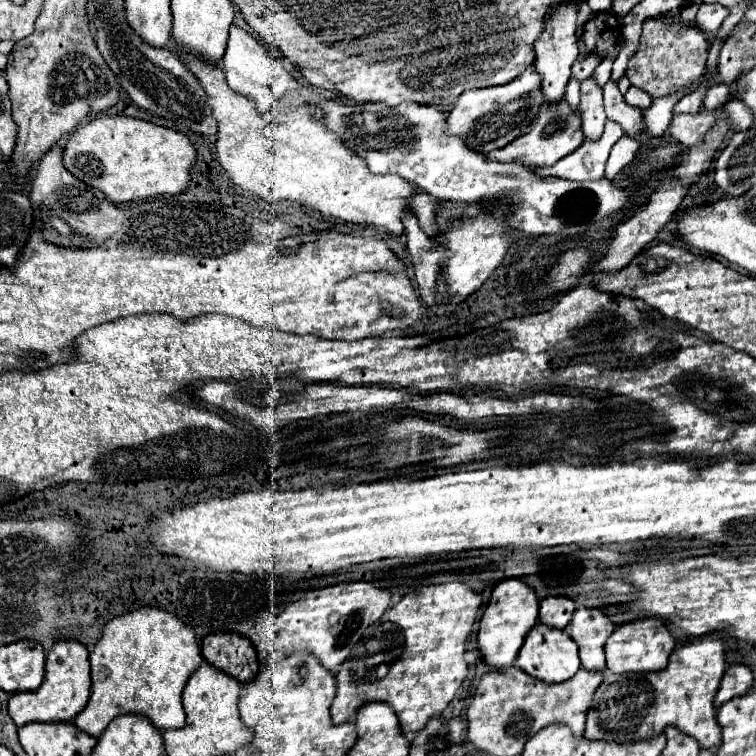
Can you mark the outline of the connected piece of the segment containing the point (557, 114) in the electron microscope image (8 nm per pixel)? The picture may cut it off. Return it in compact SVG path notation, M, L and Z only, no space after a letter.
M562 99L560 103L552 105L552 107L544 107L538 115L538 119L532 123L532 131L514 139L512 143L508 143L504 149L496 149L490 155L490 159L502 161L502 163L520 163L524 167L534 165L534 167L548 167L554 165L558 159L570 155L572 151L576 151L576 147L580 147L580 143L584 143L584 133L580 131L580 113L578 109L570 109L568 103Z

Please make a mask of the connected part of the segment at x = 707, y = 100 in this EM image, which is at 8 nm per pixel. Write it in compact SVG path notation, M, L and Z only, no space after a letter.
M714 83L714 85L710 85L708 91L706 91L706 97L704 97L704 109L706 109L706 111L720 109L720 107L728 101L728 97L730 97L728 91L730 91L730 89L724 87L724 83Z

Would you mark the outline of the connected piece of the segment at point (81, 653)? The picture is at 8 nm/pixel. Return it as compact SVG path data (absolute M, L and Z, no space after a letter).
M60 641L48 651L46 675L36 691L14 693L10 697L10 717L18 727L32 721L72 721L90 697L90 661L88 649L76 641Z

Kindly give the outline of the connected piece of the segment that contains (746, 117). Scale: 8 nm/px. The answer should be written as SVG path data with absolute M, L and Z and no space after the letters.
M740 99L728 101L726 109L728 109L728 117L732 121L732 131L728 133L728 137L738 131L746 131L752 125L752 111Z

